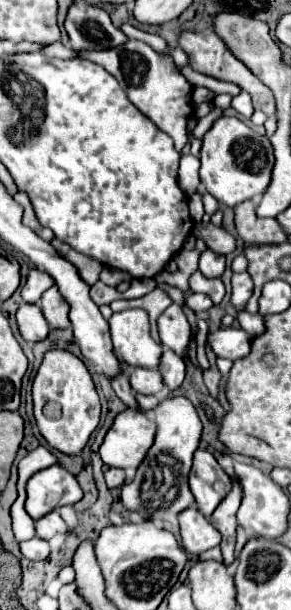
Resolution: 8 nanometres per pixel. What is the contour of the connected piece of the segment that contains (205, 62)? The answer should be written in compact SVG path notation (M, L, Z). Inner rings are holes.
M187 31L179 37L179 45L187 53L189 63L195 71L199 71L203 75L209 75L209 77L215 77L219 81L235 83L243 91L249 91L251 97L253 97L253 107L269 115L267 125L275 125L275 97L271 95L269 87L263 85L243 63L239 63L239 59L235 59L235 55L231 55L231 51L227 51L227 45L223 43L223 39L217 39L215 33L189 33Z

